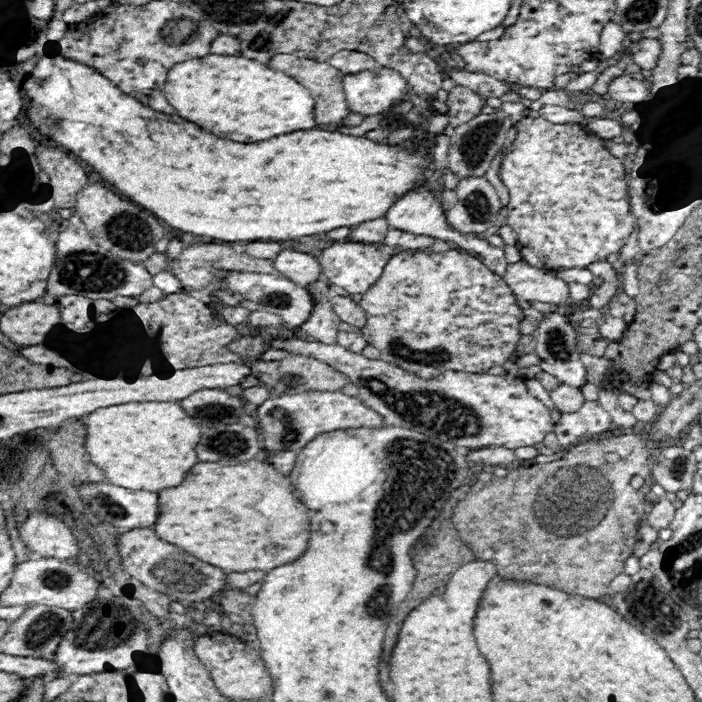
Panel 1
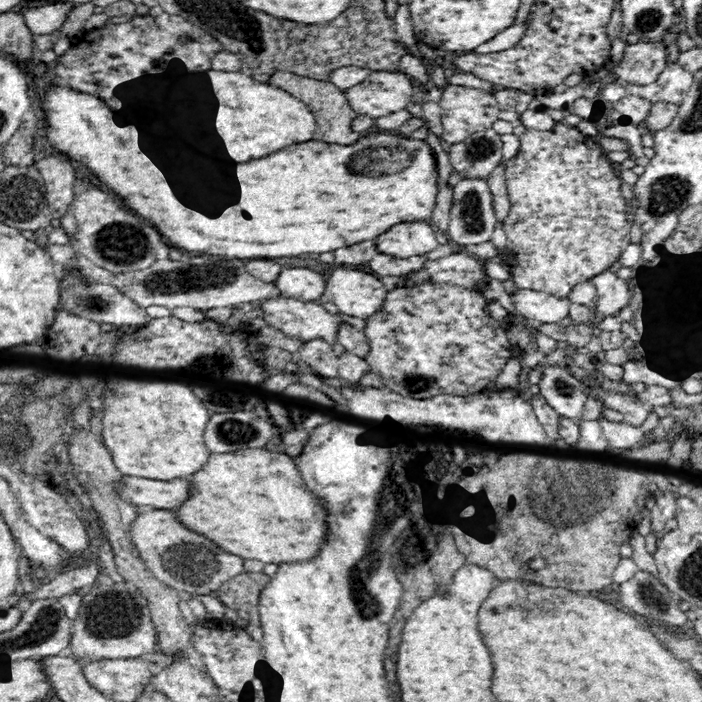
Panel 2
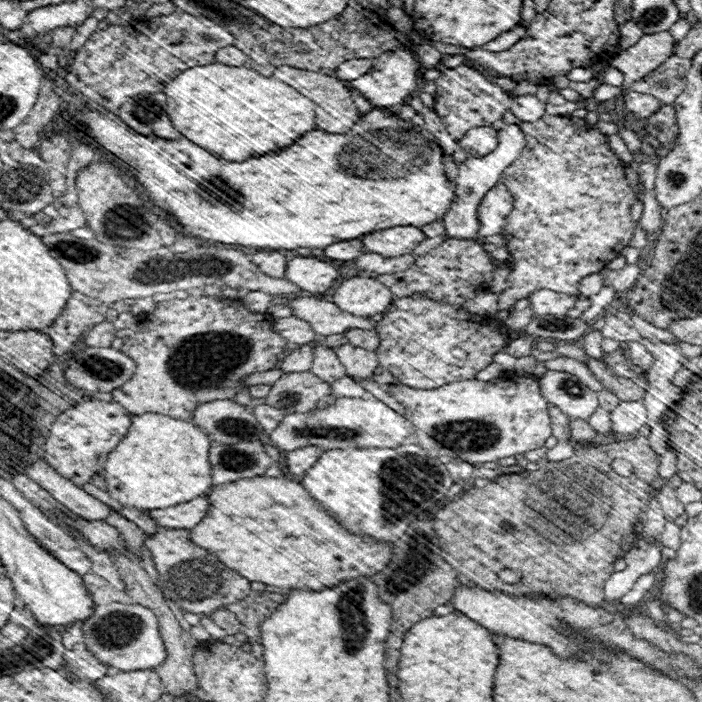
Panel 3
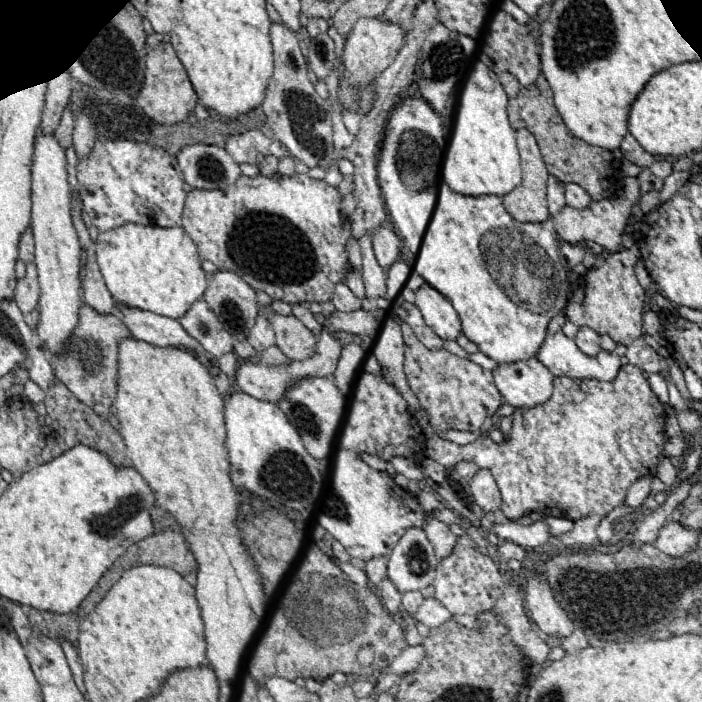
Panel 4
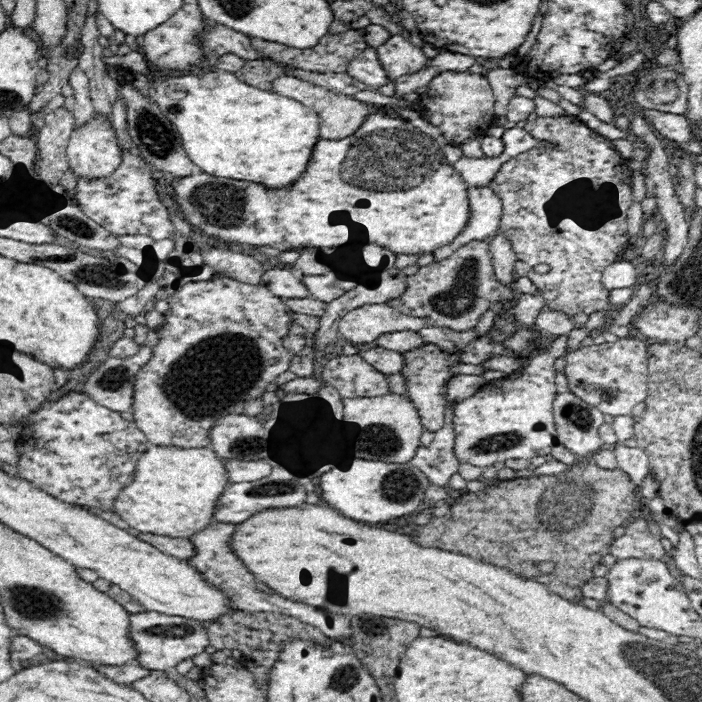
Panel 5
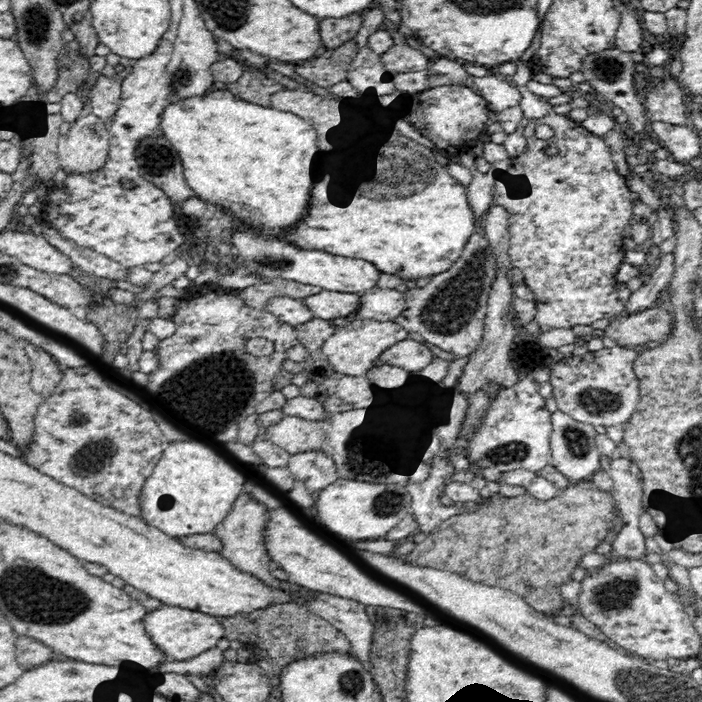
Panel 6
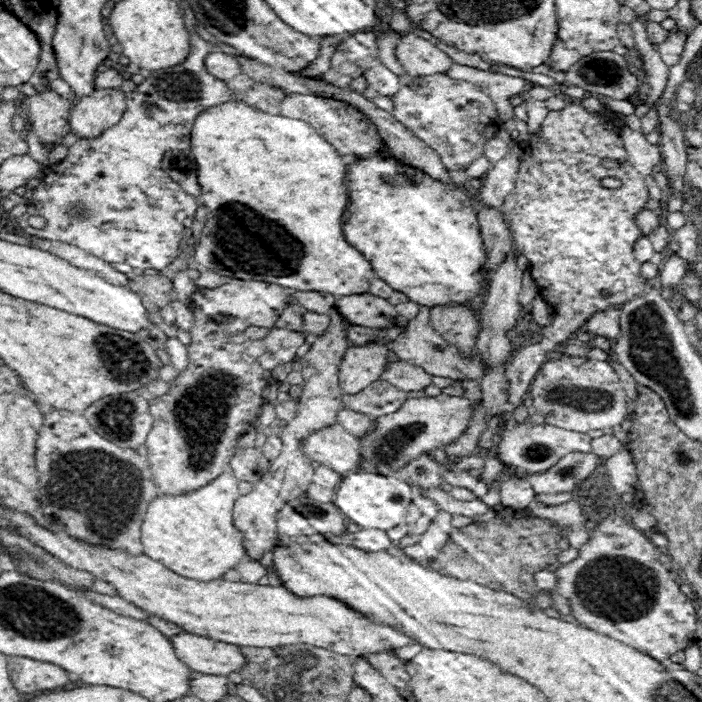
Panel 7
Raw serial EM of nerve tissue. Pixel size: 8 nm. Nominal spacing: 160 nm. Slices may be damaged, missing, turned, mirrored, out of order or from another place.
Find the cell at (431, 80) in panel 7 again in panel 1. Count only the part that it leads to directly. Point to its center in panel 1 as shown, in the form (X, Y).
(463, 103)

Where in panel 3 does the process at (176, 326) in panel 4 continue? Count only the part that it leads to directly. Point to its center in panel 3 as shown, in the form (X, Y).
(187, 516)

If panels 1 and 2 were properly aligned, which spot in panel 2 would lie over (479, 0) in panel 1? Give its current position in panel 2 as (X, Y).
(478, 6)

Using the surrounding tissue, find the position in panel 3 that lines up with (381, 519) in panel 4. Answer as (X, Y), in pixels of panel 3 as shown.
(522, 408)

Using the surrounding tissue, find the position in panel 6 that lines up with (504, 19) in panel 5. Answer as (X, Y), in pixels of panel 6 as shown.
(502, 21)

